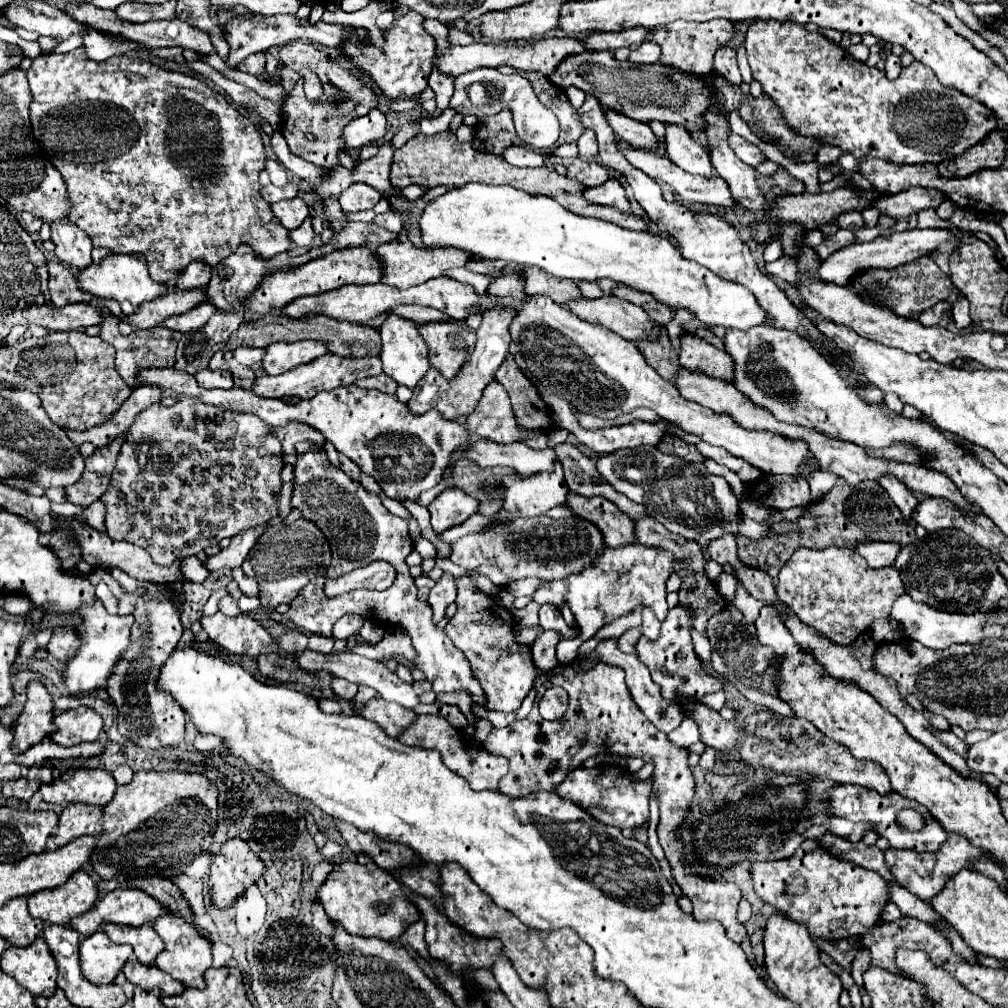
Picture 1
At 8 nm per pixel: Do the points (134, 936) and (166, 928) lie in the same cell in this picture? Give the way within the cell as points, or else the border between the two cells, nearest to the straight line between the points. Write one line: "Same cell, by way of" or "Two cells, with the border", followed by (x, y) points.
Two cells, with the border (152, 924), (154, 931), (162, 938), (163, 941), (163, 951), (156, 957), (154, 964)

